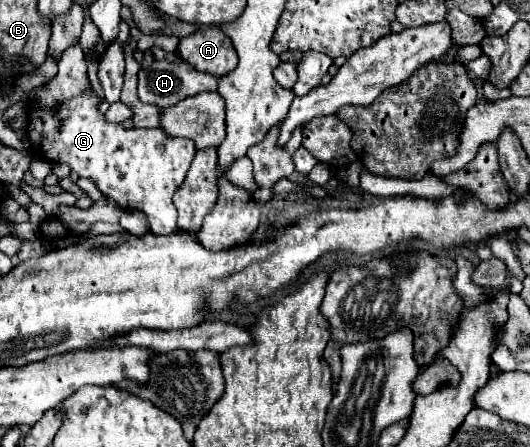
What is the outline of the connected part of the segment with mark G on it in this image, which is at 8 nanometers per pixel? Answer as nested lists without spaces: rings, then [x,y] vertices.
[[[88,87],[82,95],[76,95],[72,99],[62,99],[54,109],[42,107],[40,103],[32,103],[28,107],[28,141],[30,149],[38,155],[42,155],[50,163],[64,163],[68,165],[78,177],[94,181],[94,185],[100,189],[100,193],[112,201],[116,201],[122,209],[136,209],[142,211],[148,219],[150,231],[154,235],[170,235],[178,229],[176,225],[176,207],[172,203],[174,191],[182,185],[184,175],[192,163],[192,157],[196,153],[196,147],[186,137],[170,137],[164,129],[124,129],[122,125],[108,123],[104,113],[100,113],[98,105],[104,99],[94,91],[94,87]]]

